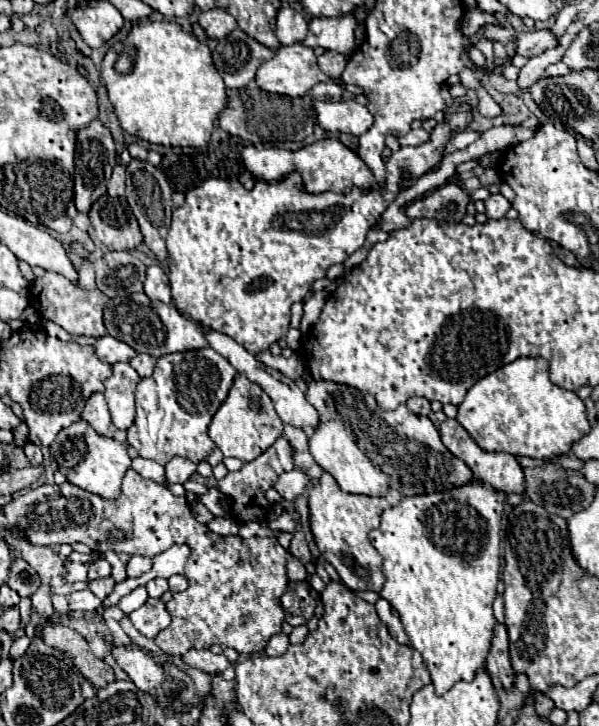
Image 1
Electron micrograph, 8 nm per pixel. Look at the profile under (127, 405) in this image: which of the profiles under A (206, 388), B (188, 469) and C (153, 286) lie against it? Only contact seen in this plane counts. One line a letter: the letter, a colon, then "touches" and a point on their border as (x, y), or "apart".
A: touches (135, 405)
B: apart
C: apart

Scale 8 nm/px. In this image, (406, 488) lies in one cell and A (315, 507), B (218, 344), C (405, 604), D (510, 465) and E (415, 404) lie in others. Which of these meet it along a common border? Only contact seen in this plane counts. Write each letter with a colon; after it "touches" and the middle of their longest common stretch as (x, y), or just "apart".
A: touches (360, 493)
B: touches (314, 408)
C: touches (441, 491)
D: touches (457, 456)
E: touches (414, 412)

